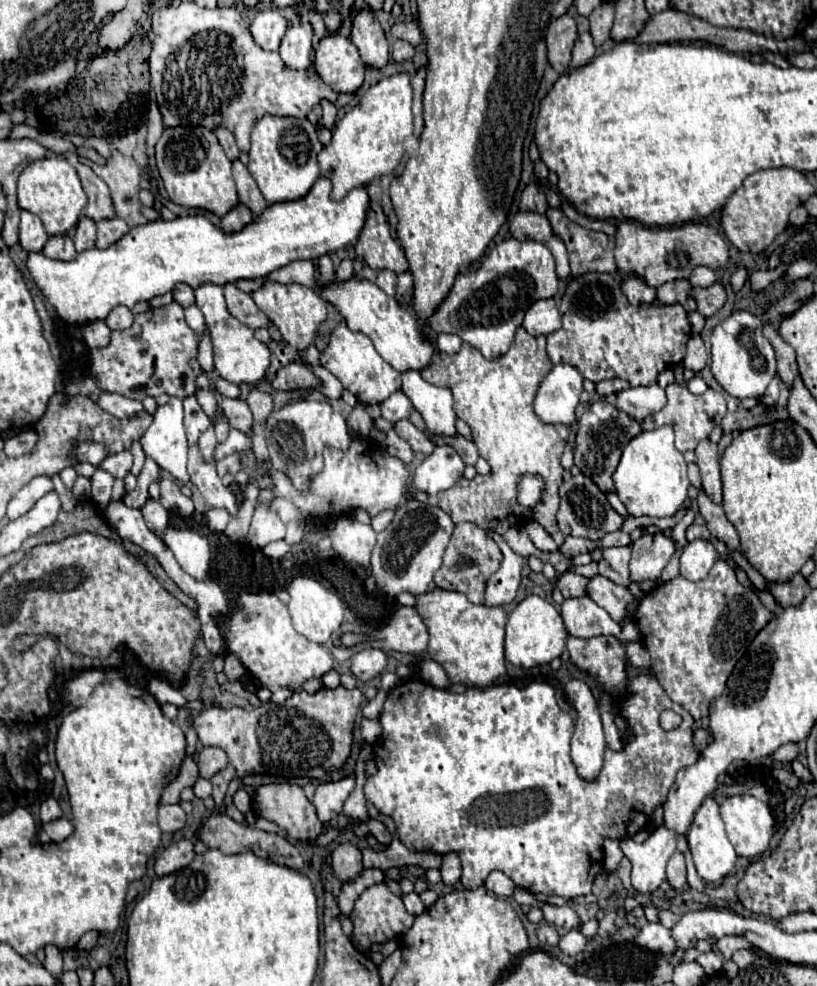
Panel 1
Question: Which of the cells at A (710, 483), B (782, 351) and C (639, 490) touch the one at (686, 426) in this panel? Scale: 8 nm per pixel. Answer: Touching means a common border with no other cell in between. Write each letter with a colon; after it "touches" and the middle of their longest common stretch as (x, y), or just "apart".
A: touches (698, 442)
B: apart
C: touches (673, 435)

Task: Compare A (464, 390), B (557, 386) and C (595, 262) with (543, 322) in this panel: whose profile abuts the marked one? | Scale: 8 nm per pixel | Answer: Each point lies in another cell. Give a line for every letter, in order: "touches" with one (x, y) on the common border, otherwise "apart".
A: touches (530, 333)
B: apart
C: apart

